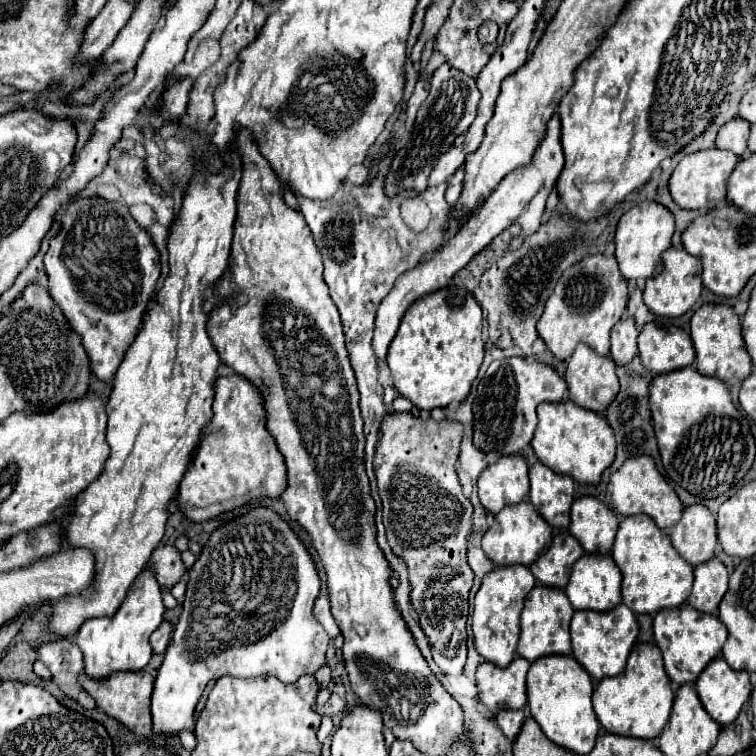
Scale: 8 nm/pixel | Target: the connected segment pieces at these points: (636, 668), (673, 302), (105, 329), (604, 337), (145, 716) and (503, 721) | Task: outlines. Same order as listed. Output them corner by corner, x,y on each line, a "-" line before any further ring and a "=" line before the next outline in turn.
636,643
624,673
618,677
606,677
602,679
592,697
594,713
598,723
608,731
616,735
626,735
626,737
640,737
640,739
656,739
672,709
674,701
674,691
670,689
670,679
664,673
660,649
654,643
=
668,249
664,251
664,271
652,279
646,281
644,285
644,303
648,305
648,309
654,315
664,315
664,317
680,317
684,315
688,309
692,309
692,305
698,301
700,291
702,291
702,265
698,257
692,257
686,251
676,251
676,249
=
76,197
62,215
60,231
50,239
44,267
48,273
48,289
52,299
60,305
74,331
82,335
92,373
102,381
110,381
142,325
146,305
160,277
160,259
156,245
152,245
150,233
136,223
128,211
128,205
120,201
106,201
102,197
=
592,255
566,269
544,305
544,313
536,325
538,337
546,343
556,359
568,359
578,343
586,343
598,355
610,351
610,331
626,311
628,291
626,279
618,271
614,257
=
124,671
124,673
112,673
106,681
94,681
88,675
82,673
80,677
82,687
92,695
96,705
110,717
124,723
132,733
142,737
154,737
152,731
152,717
150,717
150,695
152,695
152,675
146,671
=
504,709
504,711
500,711
500,713
496,715
496,723
500,725
502,733
504,733
510,741
514,741
516,735
520,733
524,719
526,719
526,713
524,713
524,711
506,711
506,709

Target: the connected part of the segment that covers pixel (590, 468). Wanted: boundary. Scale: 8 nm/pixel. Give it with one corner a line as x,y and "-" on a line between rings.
572,401
562,403
542,403
538,407
538,427
532,439
532,449
536,457
548,465
552,471
570,475
576,483
598,485
602,473
612,465
616,453
614,433
602,415
588,409
580,409

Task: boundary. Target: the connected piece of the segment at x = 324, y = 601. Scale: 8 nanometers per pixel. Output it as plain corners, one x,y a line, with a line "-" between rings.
320,595
320,597
316,599
316,611
314,611
314,615
316,615
316,619
324,625
324,629
326,629
326,633
328,633
330,639
334,639
334,637
340,633
334,617
332,617
332,613
330,613
328,595

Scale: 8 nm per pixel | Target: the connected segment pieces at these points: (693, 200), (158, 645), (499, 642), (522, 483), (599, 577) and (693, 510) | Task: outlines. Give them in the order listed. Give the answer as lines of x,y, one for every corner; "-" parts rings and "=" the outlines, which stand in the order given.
716,147
686,155
674,169
670,183
668,183
672,199
676,201
676,205
684,209
704,209
712,203
726,199
726,179
734,171
736,163
738,163
738,157
734,153
720,151
=
164,621
150,637
150,643
152,643
152,649
154,653
158,655
164,655
166,653
166,647
168,647
168,641
170,641
170,633
172,633
172,625
168,621
=
526,565
512,567
496,567
488,577
484,577
476,597
474,597
474,613
472,613
472,635
474,649
484,661
494,663
498,667
506,667
516,655
516,643
520,635
520,613
526,595
536,585
534,575
=
520,455
500,457
478,477
478,499
488,513
500,513
506,505
528,497
528,463
=
582,555
572,567
566,595
574,609
608,611
622,601
622,573
610,555
=
690,505
684,509
678,525
670,529
670,539
692,567
710,561
718,543
716,517
704,505

